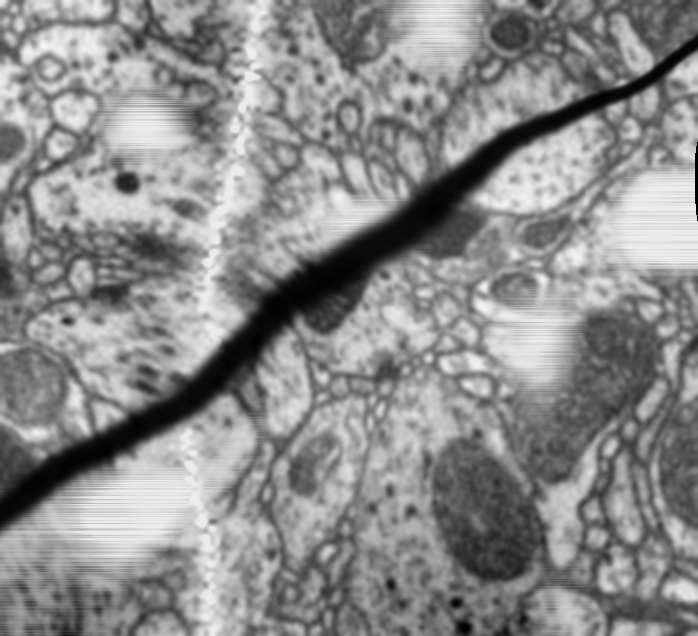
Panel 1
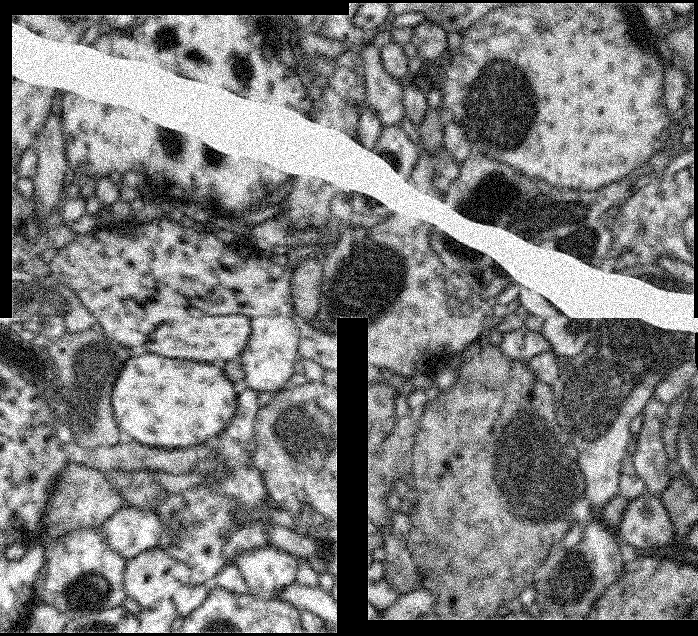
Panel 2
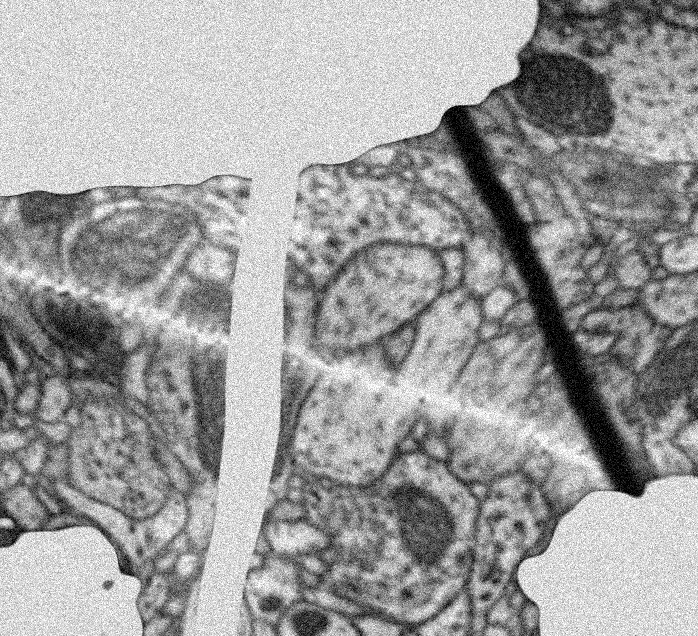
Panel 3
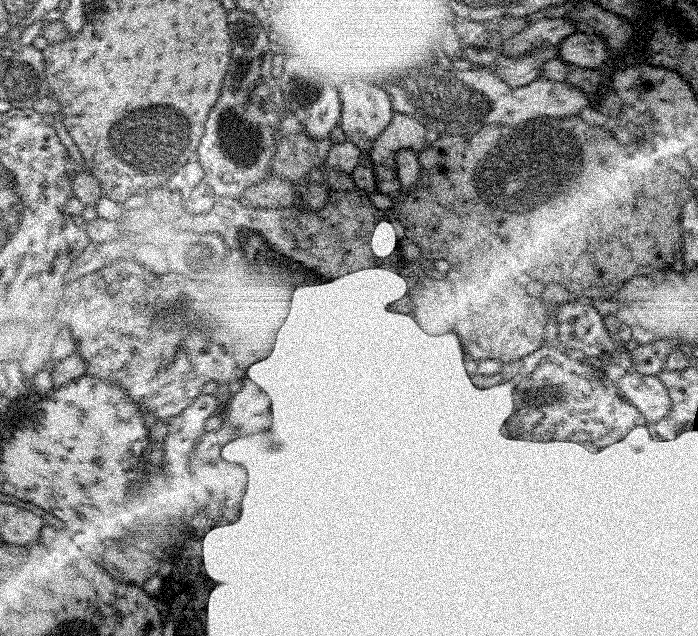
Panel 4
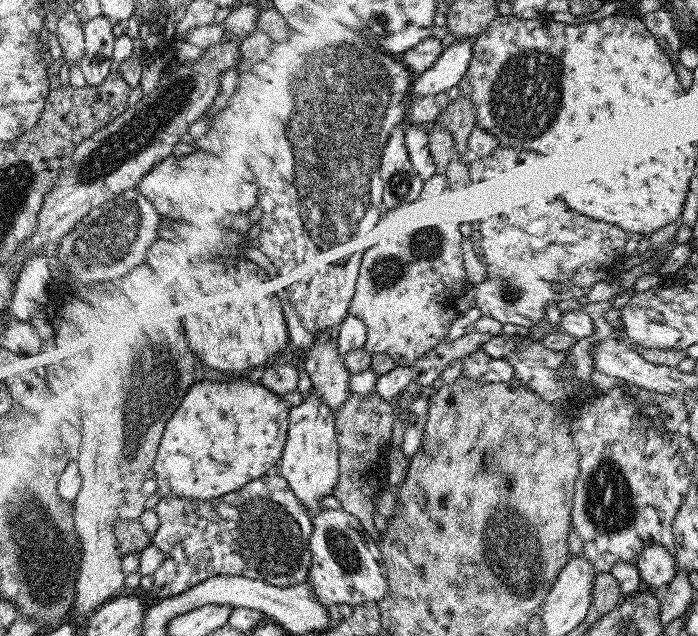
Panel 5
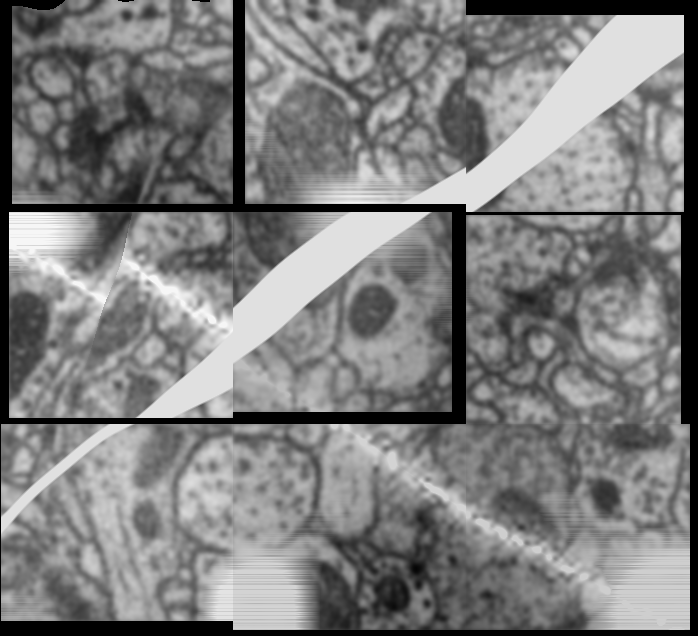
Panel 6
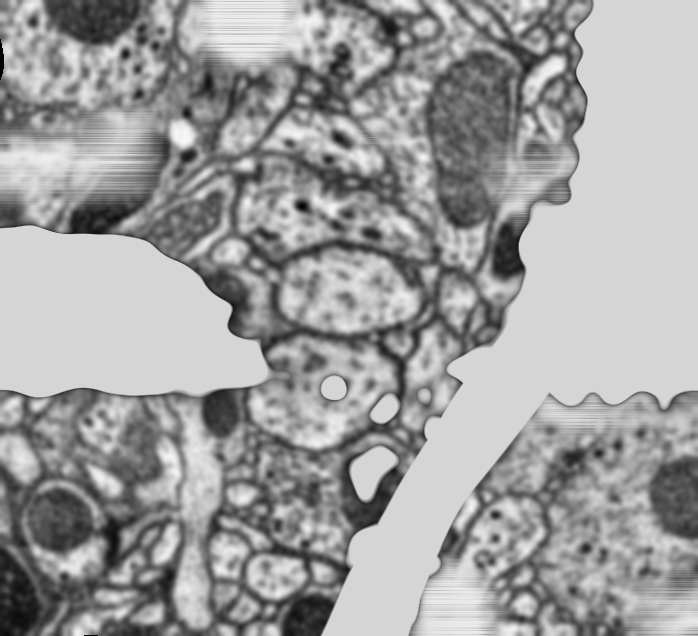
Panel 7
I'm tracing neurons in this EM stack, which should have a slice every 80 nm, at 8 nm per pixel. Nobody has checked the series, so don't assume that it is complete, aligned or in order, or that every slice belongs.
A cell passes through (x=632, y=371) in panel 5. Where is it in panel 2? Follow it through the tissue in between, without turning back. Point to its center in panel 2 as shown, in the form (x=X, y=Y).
(x=567, y=327)

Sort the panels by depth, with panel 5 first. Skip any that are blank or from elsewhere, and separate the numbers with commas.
5, 6, 7, 3, 4, 1, 2

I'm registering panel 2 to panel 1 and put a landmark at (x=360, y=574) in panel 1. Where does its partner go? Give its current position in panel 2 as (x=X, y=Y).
(x=412, y=527)

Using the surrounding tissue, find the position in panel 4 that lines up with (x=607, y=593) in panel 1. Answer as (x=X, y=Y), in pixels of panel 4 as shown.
(x=608, y=60)

